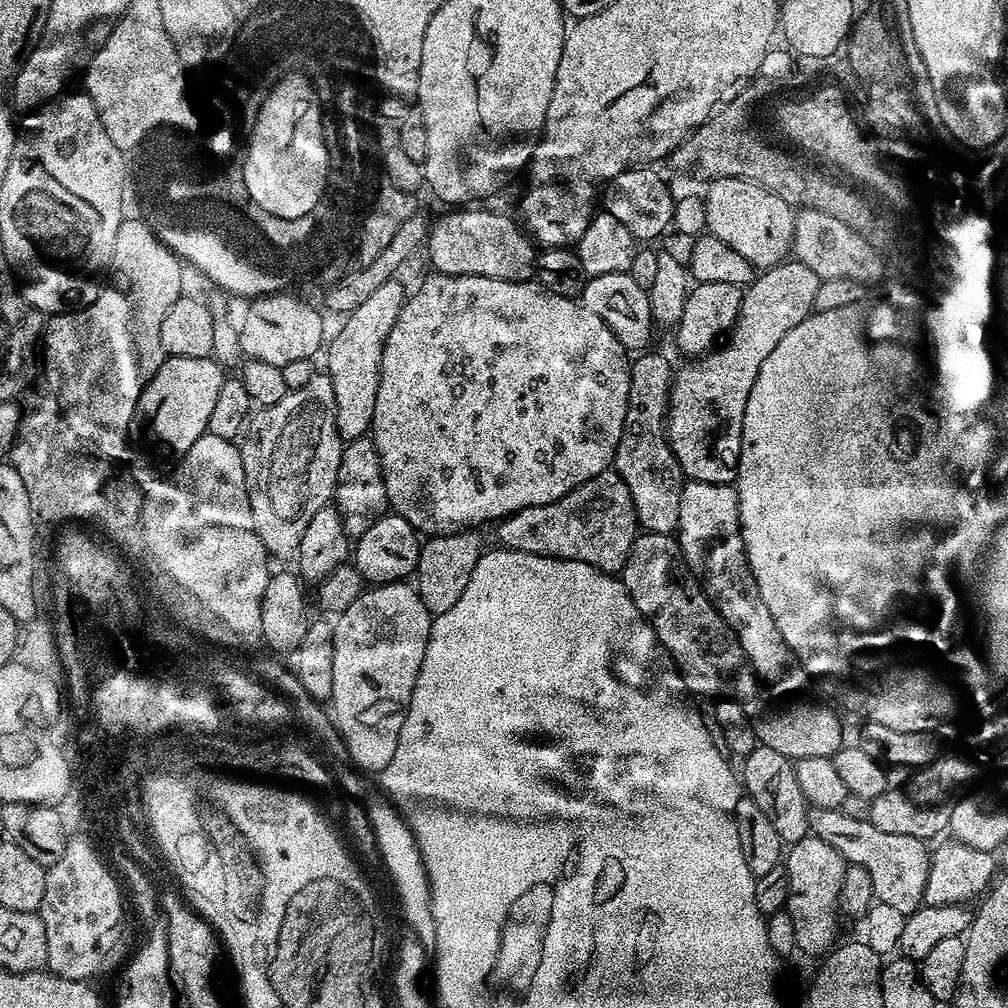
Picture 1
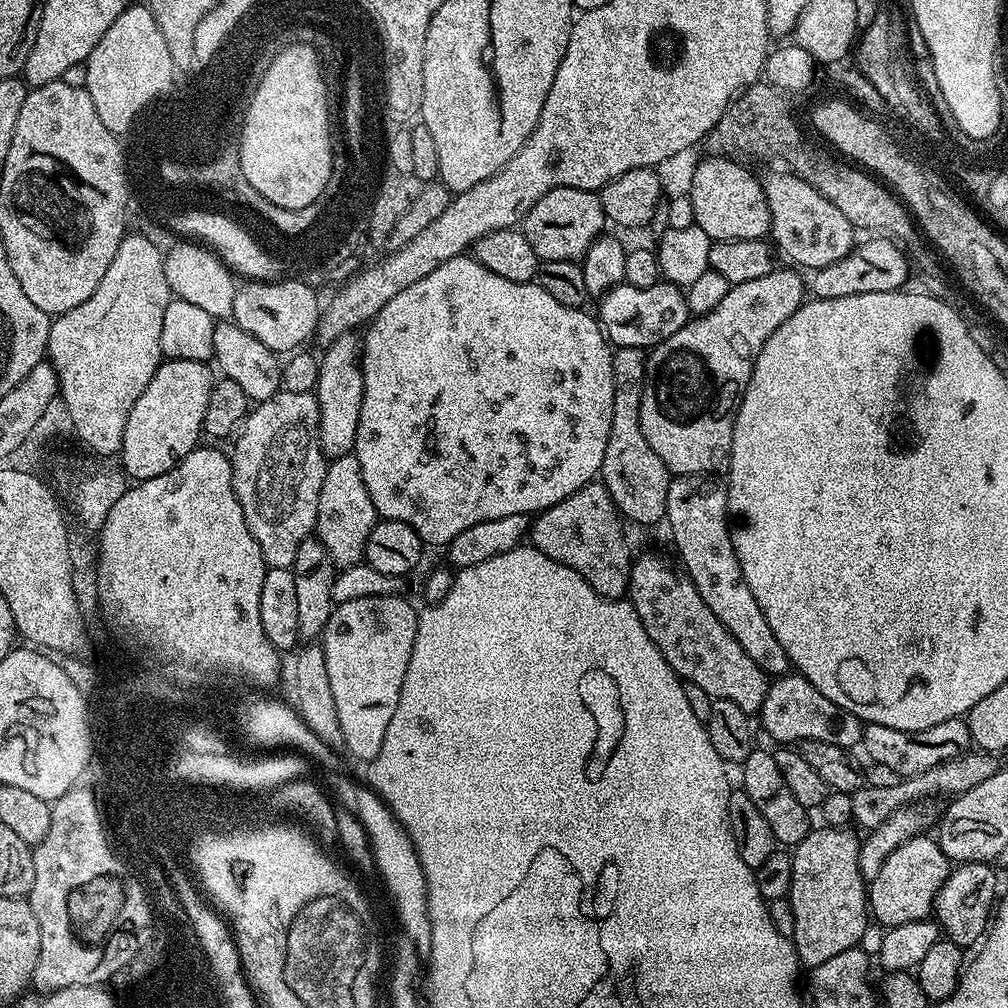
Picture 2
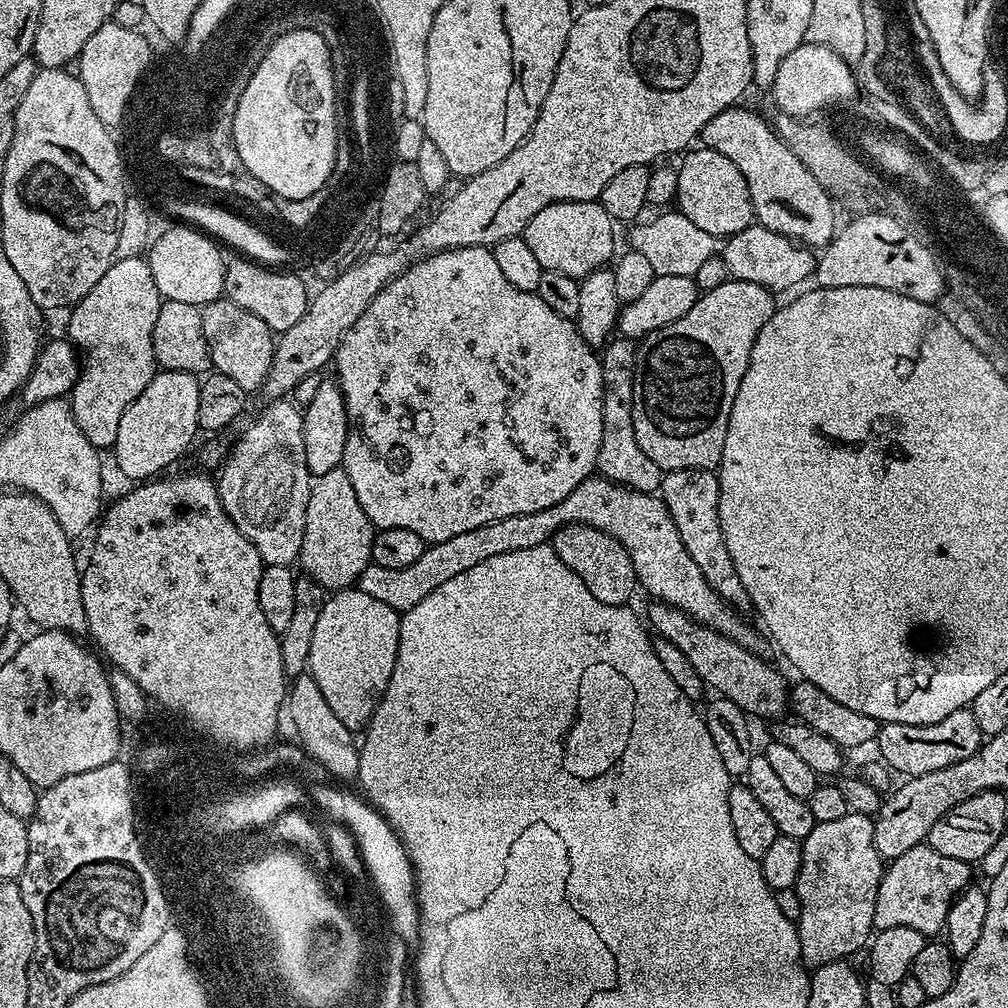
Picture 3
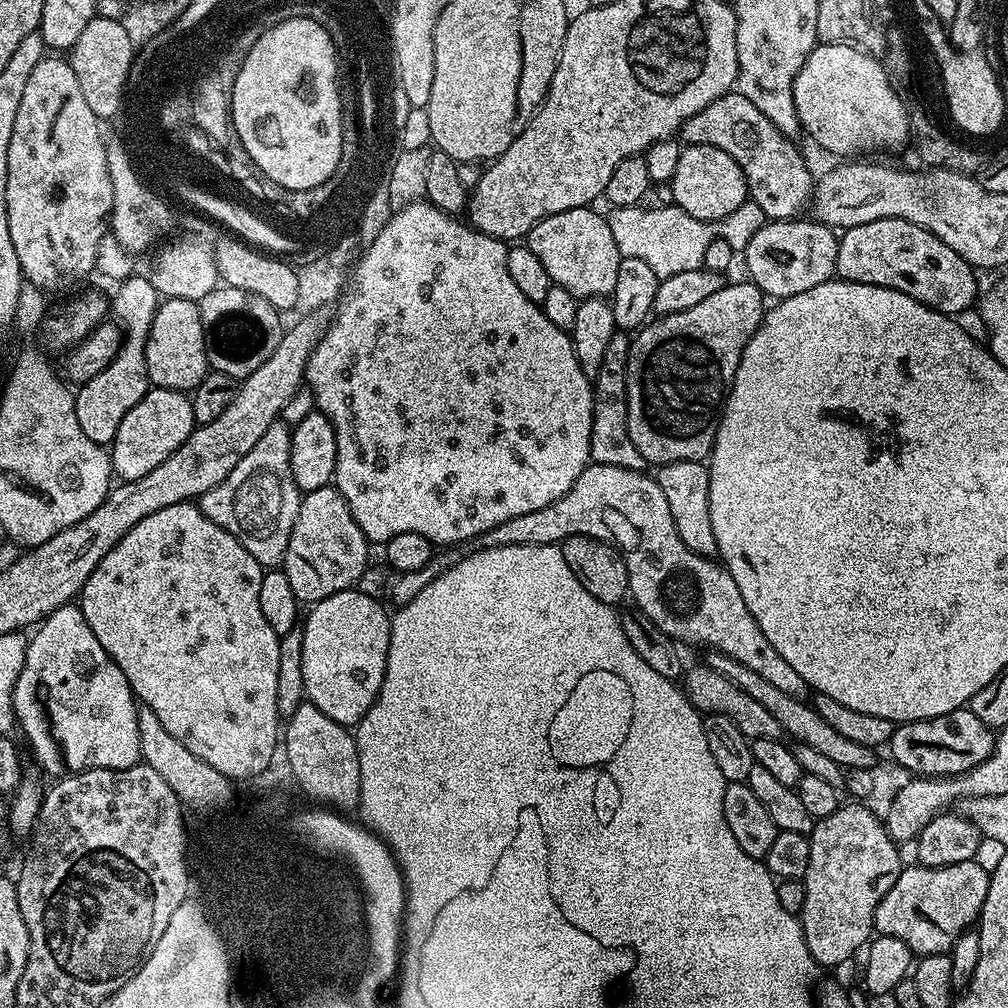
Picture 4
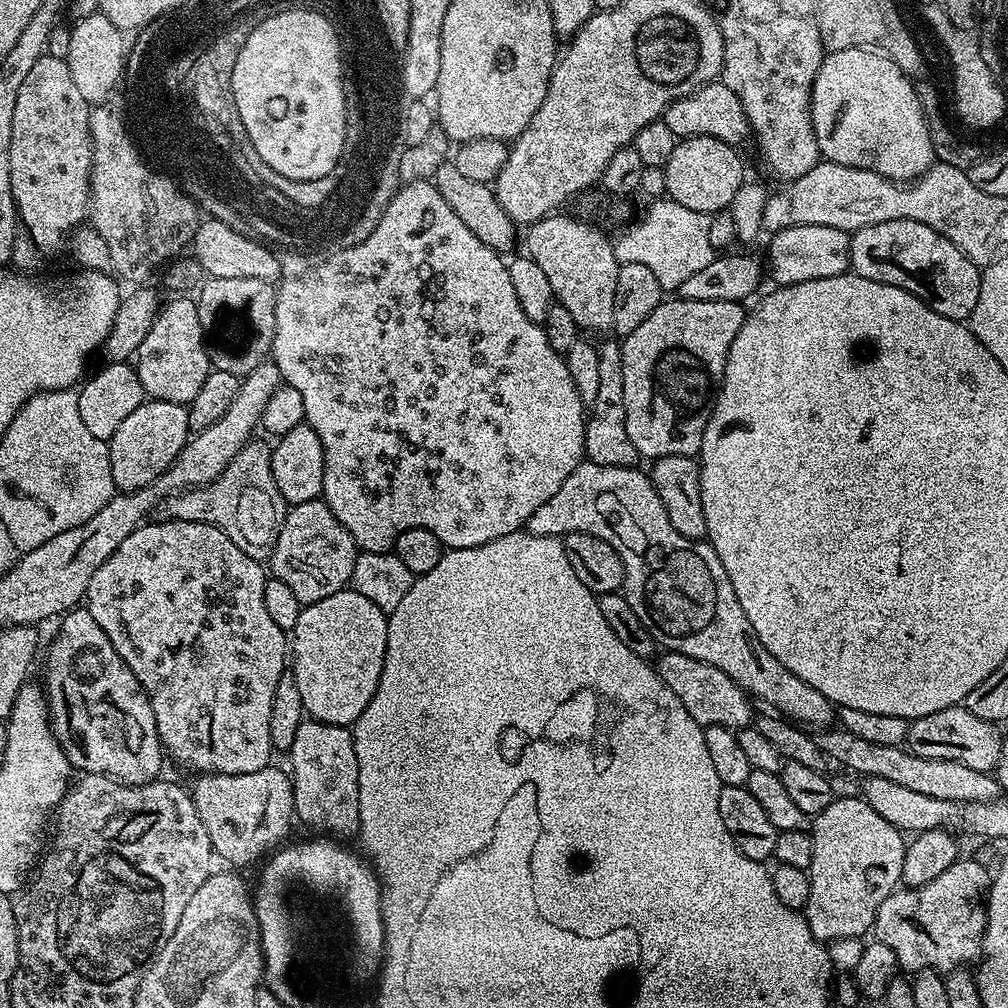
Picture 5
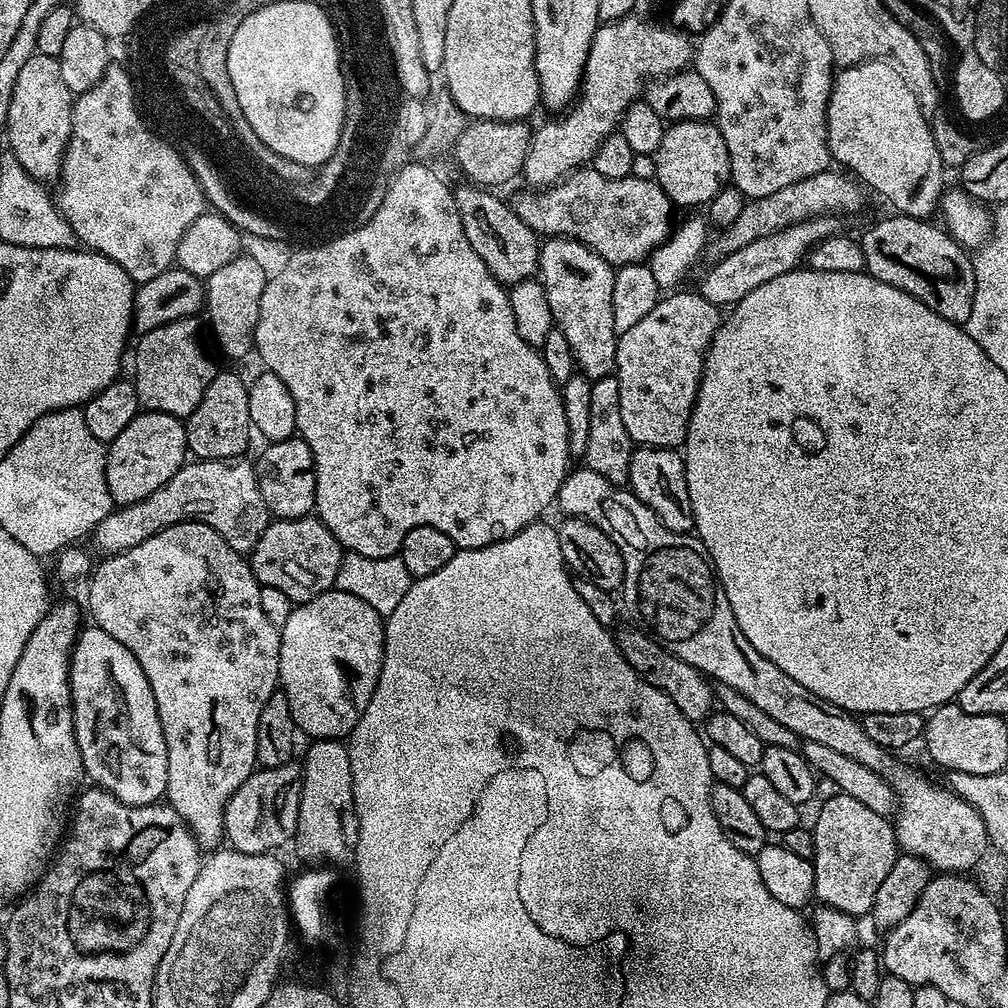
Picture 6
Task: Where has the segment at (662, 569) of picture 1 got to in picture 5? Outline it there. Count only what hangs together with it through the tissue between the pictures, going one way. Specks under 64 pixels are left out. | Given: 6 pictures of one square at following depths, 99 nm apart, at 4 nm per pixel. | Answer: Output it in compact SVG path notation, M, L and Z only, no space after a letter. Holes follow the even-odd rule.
M839 726L829 727L815 737L817 746L829 761L841 764L841 769L860 778L873 776L886 778L886 782L894 782L897 786L906 786L918 794L927 794L930 798L942 798L954 802L990 803L999 800L1002 789L992 772L970 770L970 766L962 766L962 762L946 762L942 758L918 758L907 747L874 746L874 742L866 742L855 734L850 734Z

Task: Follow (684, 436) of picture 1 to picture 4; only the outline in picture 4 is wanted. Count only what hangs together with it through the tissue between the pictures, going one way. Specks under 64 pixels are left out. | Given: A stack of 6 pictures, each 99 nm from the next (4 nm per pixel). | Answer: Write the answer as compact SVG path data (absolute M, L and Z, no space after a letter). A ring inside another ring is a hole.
M751 282L743 283L725 283L724 288L718 290L718 294L710 294L710 298L702 298L702 302L690 306L690 310L682 310L678 314L649 319L632 336L632 345L628 351L628 429L630 430L630 442L634 442L634 446L638 446L638 454L642 454L642 458L649 465L659 466L670 462L682 462L683 460L704 462L711 456L714 438L718 434L720 416L724 412L724 402L728 399L728 391L732 388L734 374L738 370L738 362L742 358L742 350L746 350L746 342L750 342L754 330L758 330L766 311L766 297L761 292L760 287Z

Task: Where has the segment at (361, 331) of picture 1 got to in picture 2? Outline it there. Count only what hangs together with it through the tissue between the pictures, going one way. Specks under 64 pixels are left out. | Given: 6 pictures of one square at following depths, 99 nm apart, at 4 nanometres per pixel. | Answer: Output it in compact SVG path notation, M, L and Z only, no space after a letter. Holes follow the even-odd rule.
M352 332L342 334L337 340L331 341L319 357L320 369L316 383L316 401L320 411L320 448L325 457L353 455L358 430L358 414L362 414L362 394L364 379L360 373L360 357L362 344L355 340Z

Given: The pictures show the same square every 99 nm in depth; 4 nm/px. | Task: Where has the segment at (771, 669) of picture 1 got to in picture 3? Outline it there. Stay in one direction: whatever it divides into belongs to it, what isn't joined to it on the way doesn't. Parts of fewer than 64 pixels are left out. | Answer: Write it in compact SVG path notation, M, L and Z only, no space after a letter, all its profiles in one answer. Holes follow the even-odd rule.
M697 468L665 472L660 482L659 495L670 510L670 518L674 518L674 526L678 526L682 546L686 546L698 570L702 570L706 582L710 582L710 586L714 586L719 596L737 612L751 613L753 606L750 602L750 594L746 594L746 586L742 586L738 578L738 570L734 570L734 561L730 559L730 550L726 550L726 542L722 538L718 518L719 475L715 471L707 472Z

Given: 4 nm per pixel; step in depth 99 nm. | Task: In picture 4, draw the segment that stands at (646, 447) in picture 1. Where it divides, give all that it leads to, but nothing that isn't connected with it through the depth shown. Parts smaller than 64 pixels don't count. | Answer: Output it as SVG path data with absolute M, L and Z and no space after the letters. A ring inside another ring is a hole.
M618 330L606 345L602 366L592 385L592 429L590 430L591 463L606 466L622 466L626 470L644 472L646 461L638 454L638 446L630 442L628 429L628 351L632 336L627 331Z

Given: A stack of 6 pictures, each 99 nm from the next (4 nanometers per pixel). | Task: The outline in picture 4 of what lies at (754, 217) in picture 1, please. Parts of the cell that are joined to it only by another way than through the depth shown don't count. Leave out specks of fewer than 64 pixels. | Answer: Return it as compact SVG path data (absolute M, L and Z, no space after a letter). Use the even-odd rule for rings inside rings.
M689 144L681 147L678 166L670 181L672 188L671 203L693 215L694 218L707 222L724 220L732 216L744 200L749 199L748 183L734 158L726 154L726 150L718 150L718 146L698 146Z

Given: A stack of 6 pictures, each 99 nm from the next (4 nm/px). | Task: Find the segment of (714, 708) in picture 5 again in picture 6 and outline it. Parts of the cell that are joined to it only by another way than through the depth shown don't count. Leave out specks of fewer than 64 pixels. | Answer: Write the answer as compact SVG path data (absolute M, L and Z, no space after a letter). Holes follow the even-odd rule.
M647 631L640 632L619 632L615 633L616 642L620 646L620 652L630 662L630 666L642 677L647 684L662 690L686 714L686 718L693 722L707 721L708 717L714 711L714 705L717 703L716 694L709 677L703 672L699 672L690 662L682 662L673 652L660 645L659 640Z

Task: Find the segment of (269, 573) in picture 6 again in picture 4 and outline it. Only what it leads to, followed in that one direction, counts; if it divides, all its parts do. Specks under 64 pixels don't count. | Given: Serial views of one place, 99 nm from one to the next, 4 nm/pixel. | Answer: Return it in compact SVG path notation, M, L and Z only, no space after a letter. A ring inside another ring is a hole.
M335 486L319 488L307 493L300 501L282 570L297 600L311 606L322 598L330 598L330 594L349 591L359 581L370 564L368 548L370 542L362 534L358 522L354 522L354 514L350 514L346 498L342 498Z

